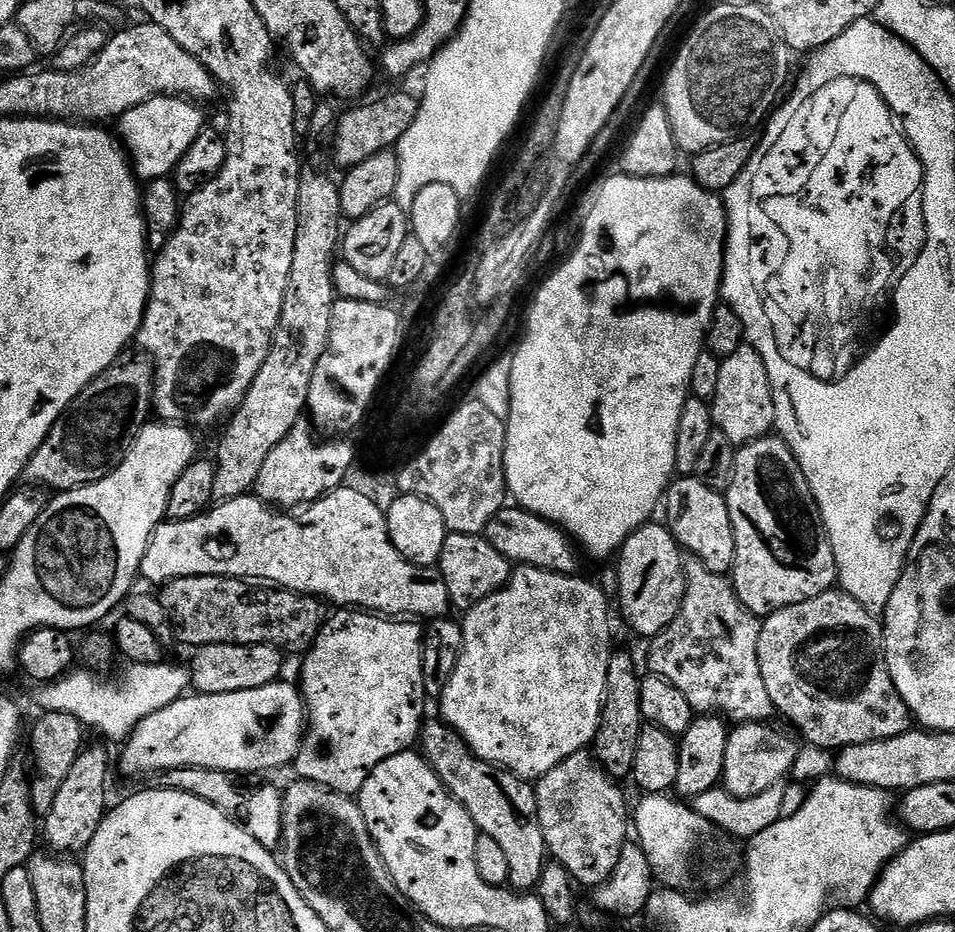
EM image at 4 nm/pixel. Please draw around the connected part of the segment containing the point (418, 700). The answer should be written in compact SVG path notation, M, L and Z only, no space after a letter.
M340 610L336 617L329 619L321 628L319 636L312 641L307 649L308 657L304 660L304 669L300 672L298 688L302 693L302 699L306 709L306 727L300 741L300 748L296 751L294 769L296 776L301 780L313 780L324 788L332 788L336 792L345 794L359 793L361 786L370 778L370 774L386 758L394 758L394 754L407 752L417 743L422 725L425 723L424 700L424 628L419 623L408 618L389 618L384 614L373 614L368 610Z

